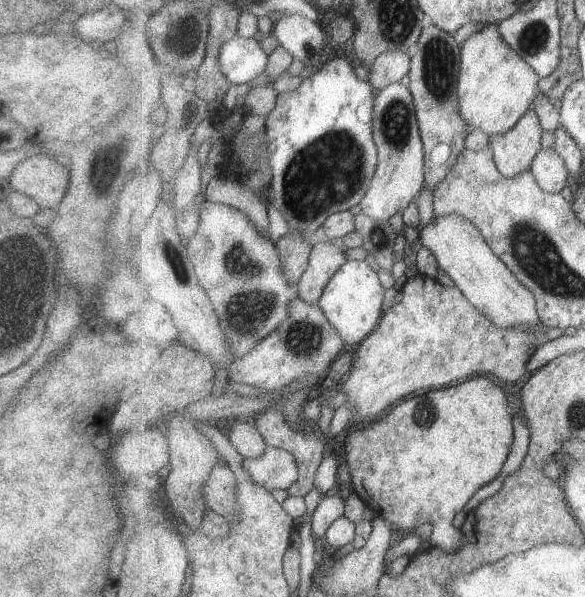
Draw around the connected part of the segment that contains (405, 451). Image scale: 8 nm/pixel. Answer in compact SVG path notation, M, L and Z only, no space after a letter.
M477 375L449 389L439 388L405 398L376 423L347 429L341 447L342 458L348 467L353 490L375 514L381 514L397 529L414 531L421 524L431 524L433 535L429 542L432 545L443 550L461 550L467 538L452 525L452 520L503 470L514 441L513 418L501 383L491 376Z

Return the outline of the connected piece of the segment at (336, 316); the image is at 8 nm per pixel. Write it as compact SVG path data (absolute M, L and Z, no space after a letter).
M350 260L343 264L329 280L323 296L318 302L329 322L339 330L341 338L347 344L361 344L376 328L384 317L383 298L385 287L379 272L373 270L369 260Z

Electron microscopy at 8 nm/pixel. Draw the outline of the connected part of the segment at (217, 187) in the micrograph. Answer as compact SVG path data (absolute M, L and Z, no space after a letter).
M216 174L211 177L207 186L203 187L206 201L237 208L253 222L258 232L263 236L269 236L267 208L265 204L259 202L255 192L247 189L244 184L239 185L237 180L229 180L223 175Z

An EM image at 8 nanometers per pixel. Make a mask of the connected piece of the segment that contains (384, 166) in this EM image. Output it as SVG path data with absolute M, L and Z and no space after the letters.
M406 82L393 83L376 93L373 124L373 140L377 144L379 164L377 174L356 211L367 214L373 220L385 222L403 212L423 190L426 182L425 144L417 118L416 103Z

